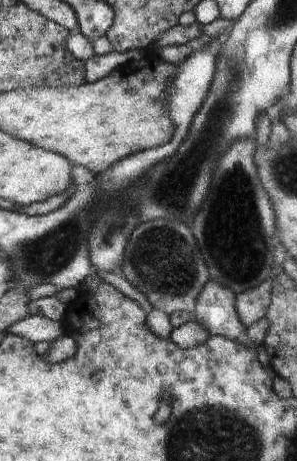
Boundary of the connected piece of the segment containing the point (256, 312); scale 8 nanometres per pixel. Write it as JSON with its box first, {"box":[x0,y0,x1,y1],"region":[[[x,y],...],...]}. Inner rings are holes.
{"box":[236,280,272,328],"region":[[[268,280],[254,290],[238,295],[236,309],[246,328],[267,314],[267,309],[271,305],[271,289],[272,282]]]}

